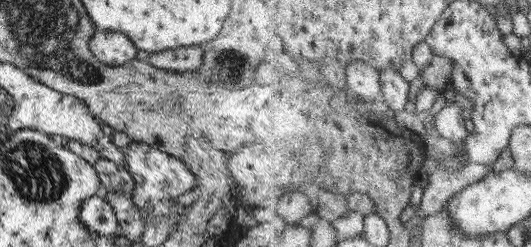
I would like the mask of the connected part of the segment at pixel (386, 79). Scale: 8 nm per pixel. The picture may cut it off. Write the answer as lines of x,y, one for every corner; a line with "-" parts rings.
383,69
381,71
381,84
386,104
392,111
405,111
407,101
411,101
416,84
407,83
399,71

